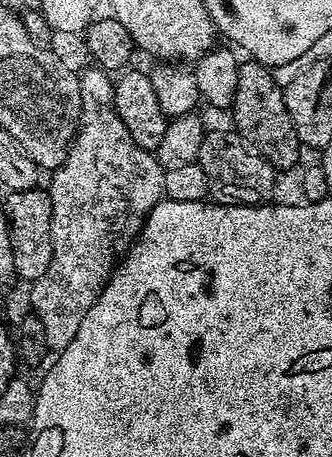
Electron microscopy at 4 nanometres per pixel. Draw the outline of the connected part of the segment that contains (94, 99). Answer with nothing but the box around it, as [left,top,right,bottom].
[30,68,164,346]

